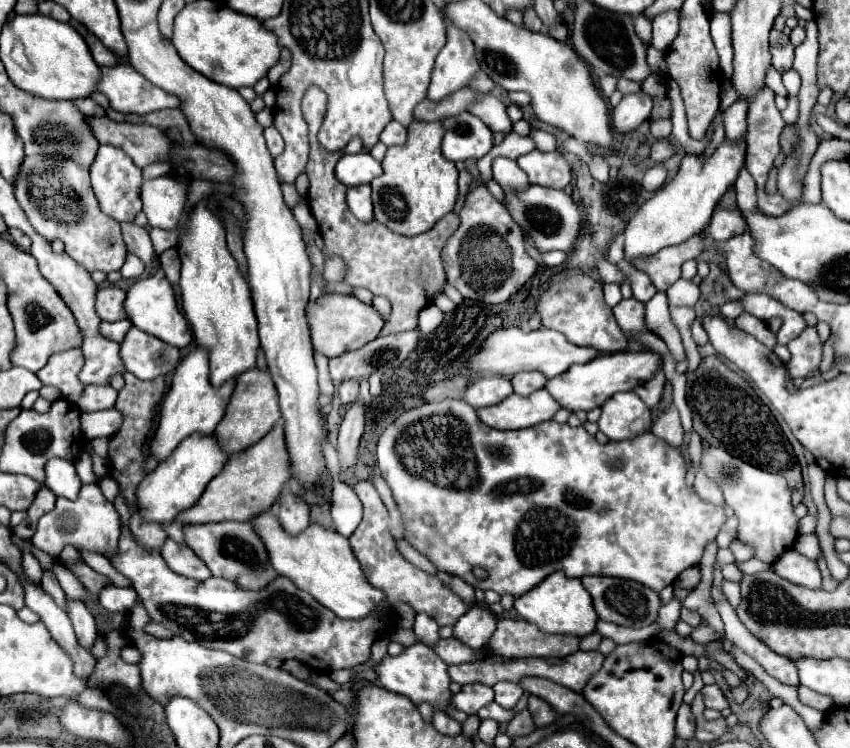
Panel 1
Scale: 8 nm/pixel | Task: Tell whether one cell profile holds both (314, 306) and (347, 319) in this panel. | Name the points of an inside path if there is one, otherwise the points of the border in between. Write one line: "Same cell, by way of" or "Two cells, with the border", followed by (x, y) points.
Same cell, by way of (331, 316)

